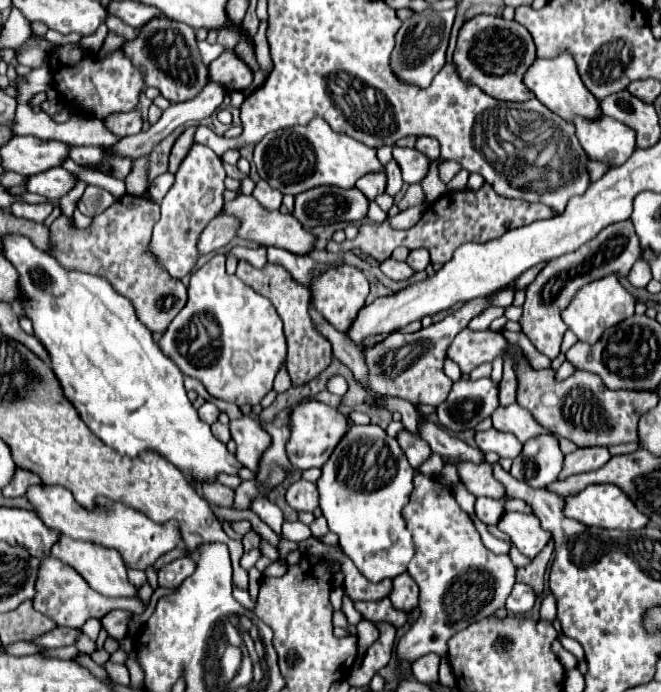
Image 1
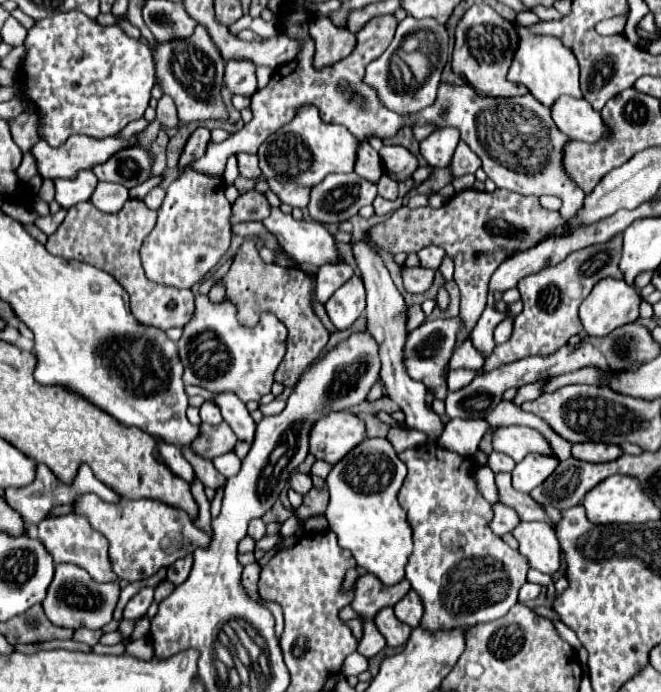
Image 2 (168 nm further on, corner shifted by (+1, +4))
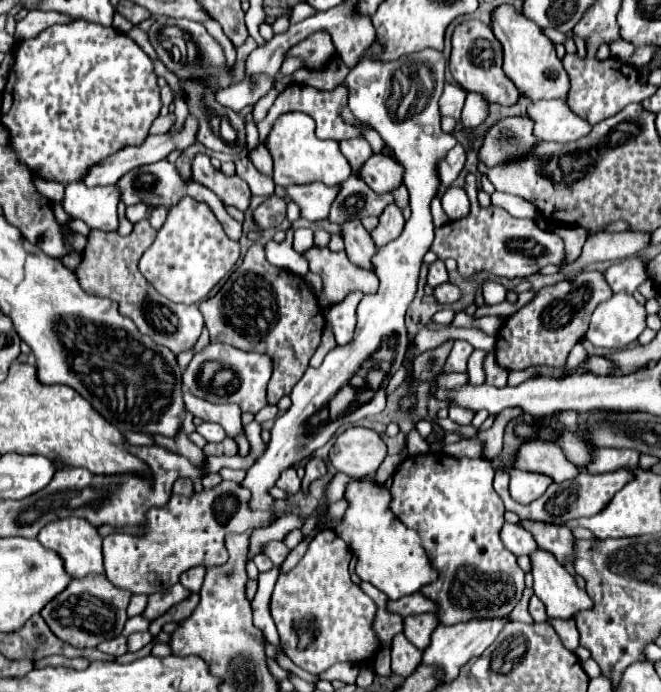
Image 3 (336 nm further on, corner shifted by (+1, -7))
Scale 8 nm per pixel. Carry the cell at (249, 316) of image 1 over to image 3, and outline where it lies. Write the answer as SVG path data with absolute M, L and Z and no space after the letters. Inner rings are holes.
M209 343L199 353L193 355L191 363L183 371L183 385L193 395L197 395L209 403L237 403L241 407L241 411L257 413L267 405L267 383L271 379L271 371L273 371L273 363L271 363L269 355L241 351L237 347L229 347L227 343ZM205 361L217 361L223 367L219 371L215 371L213 379L209 379L209 385L199 385L197 377L199 377L199 371Z

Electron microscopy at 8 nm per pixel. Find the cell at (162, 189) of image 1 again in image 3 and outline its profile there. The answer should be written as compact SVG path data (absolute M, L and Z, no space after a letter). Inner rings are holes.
M153 207L151 211L149 211L149 223L151 223L151 227L153 229L159 229L163 223L165 223L165 217L167 217L167 209L165 207Z

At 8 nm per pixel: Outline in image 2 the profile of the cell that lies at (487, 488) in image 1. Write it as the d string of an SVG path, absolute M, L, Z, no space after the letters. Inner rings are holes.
M497 474L495 480L497 480L501 502L511 506L521 516L523 522L545 522L551 528L555 528L555 522L551 522L551 518L547 516L547 512L543 510L541 504L537 504L529 494L517 492L511 486L511 476L509 474Z

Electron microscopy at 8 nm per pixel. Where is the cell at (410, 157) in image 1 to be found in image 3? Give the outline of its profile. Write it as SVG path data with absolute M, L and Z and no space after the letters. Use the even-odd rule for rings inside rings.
M371 155L361 169L361 179L377 193L391 193L403 183L403 167L387 155Z

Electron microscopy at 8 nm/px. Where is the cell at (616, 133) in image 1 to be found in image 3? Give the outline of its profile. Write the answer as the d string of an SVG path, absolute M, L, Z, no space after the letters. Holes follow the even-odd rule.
M553 99L553 101L539 101L539 103L531 103L527 109L527 115L535 121L535 129L533 133L543 139L543 141L557 141L557 143L573 143L581 137L585 137L591 131L591 125L581 119L579 115L575 115L571 111L571 107L561 101L561 99Z

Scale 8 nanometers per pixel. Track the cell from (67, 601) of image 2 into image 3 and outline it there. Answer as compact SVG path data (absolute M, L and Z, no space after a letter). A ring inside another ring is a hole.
M89 575L85 579L73 579L69 587L65 587L65 591L61 591L45 611L41 611L41 617L61 641L73 647L95 647L101 641L121 635L127 621L125 609L129 599L131 591L115 587L105 575Z

